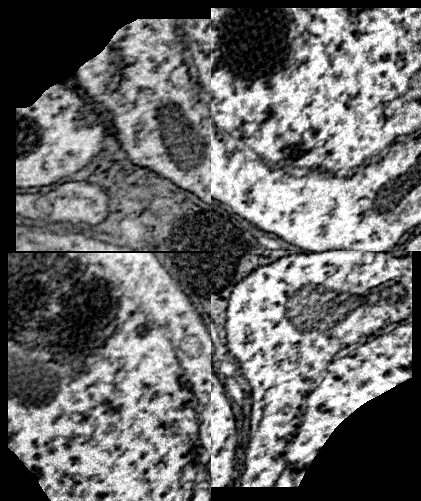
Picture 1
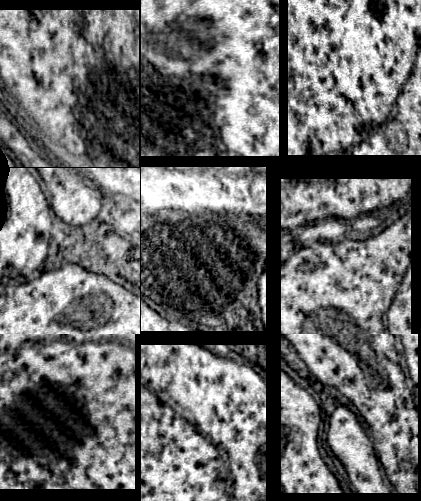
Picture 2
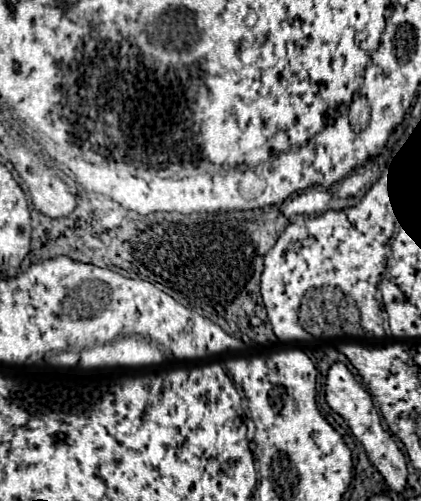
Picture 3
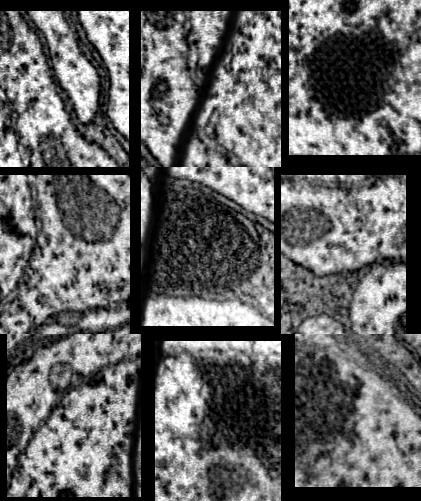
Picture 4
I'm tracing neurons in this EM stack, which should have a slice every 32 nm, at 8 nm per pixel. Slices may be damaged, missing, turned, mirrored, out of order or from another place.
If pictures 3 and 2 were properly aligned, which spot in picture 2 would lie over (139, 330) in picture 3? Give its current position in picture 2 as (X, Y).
(129, 336)

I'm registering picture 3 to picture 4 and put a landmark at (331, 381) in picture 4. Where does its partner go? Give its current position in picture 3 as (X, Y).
(73, 121)

